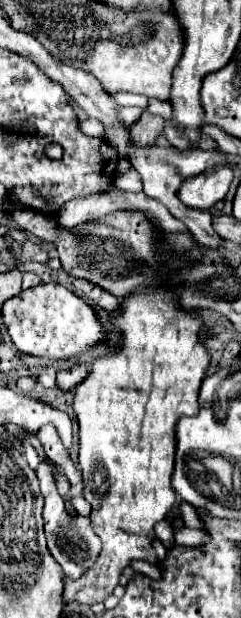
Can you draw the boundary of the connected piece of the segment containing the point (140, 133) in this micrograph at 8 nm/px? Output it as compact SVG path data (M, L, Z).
M145 111L133 125L131 125L131 137L139 145L151 145L155 143L155 137L161 133L165 119L161 115L153 115Z

